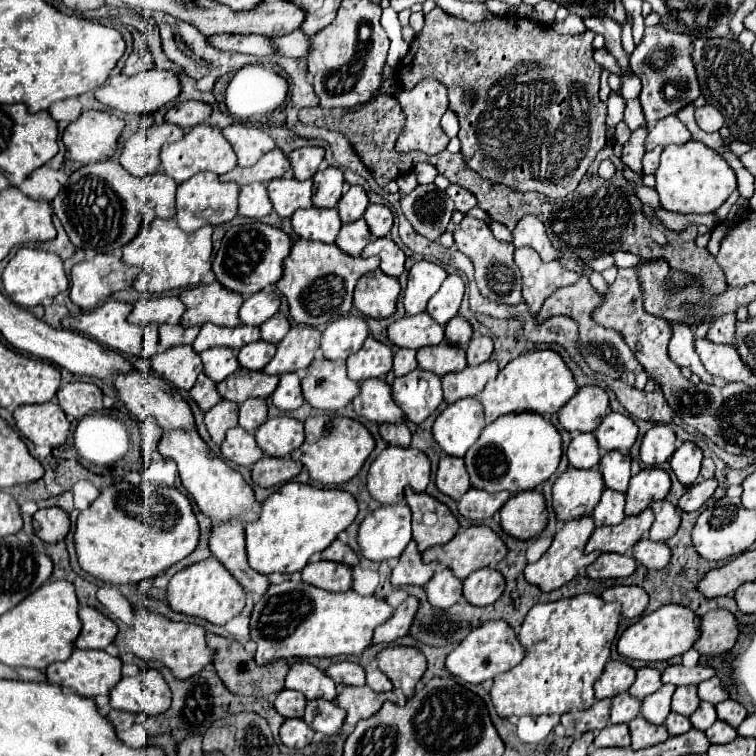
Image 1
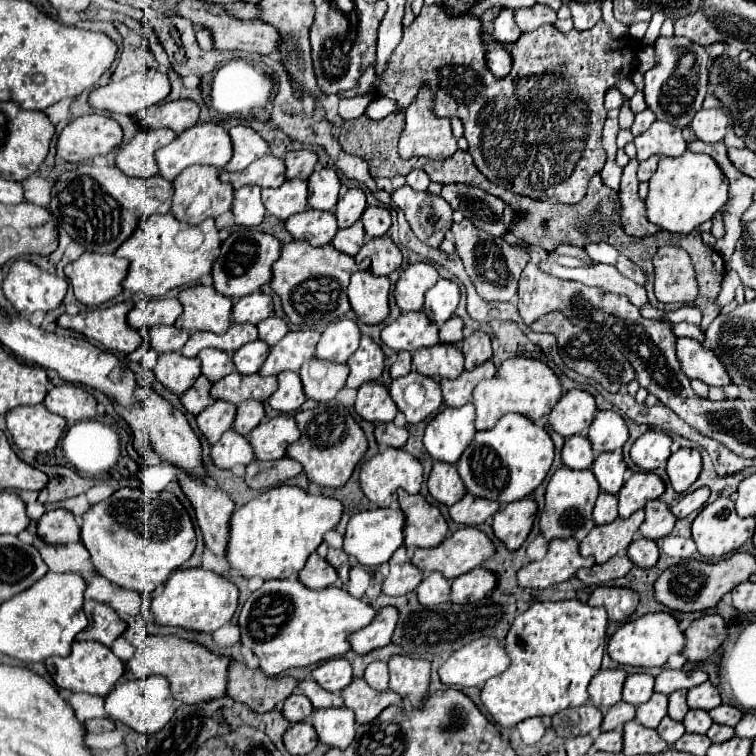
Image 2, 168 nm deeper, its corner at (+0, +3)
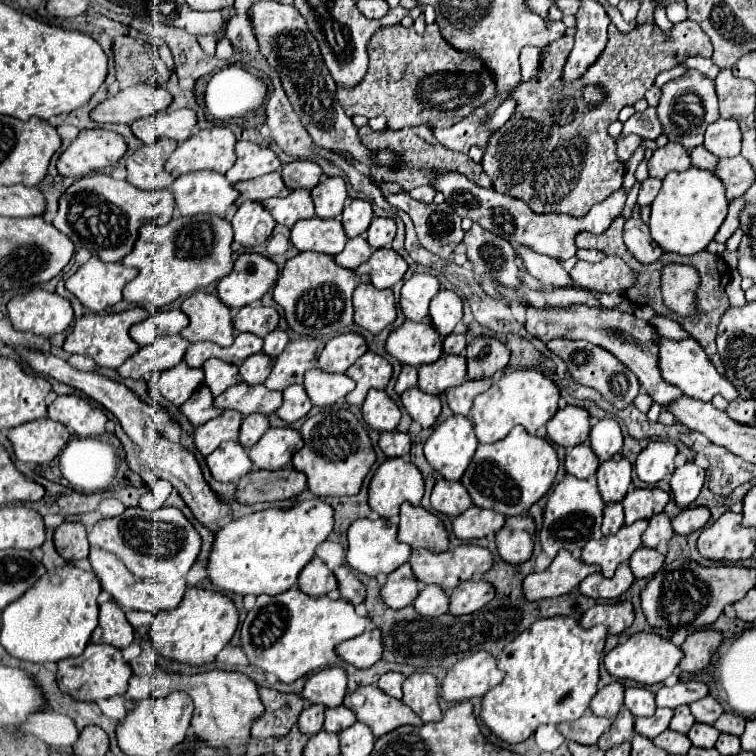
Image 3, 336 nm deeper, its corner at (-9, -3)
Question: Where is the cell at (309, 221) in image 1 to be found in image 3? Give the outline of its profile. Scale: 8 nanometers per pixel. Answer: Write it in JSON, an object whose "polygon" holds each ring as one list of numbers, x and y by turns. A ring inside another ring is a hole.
{"polygon":[[304,219,296,221,290,235,298,251,320,251,328,255,338,255,346,245,346,233,338,219]]}

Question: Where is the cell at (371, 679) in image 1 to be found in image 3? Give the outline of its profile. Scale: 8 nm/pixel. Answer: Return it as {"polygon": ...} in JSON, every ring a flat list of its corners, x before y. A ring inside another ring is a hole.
{"polygon":[[388,671,380,677,378,681,378,687,388,693,390,697,396,697,396,699,402,699,402,681,404,681,404,675,402,673,396,673,396,671]]}

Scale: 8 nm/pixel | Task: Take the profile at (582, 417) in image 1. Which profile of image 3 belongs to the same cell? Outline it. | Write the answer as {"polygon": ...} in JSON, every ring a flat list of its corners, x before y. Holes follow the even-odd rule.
{"polygon":[[568,405,558,409,558,413,546,425,550,441,562,447,576,447,586,443,590,437,590,413,584,407]]}

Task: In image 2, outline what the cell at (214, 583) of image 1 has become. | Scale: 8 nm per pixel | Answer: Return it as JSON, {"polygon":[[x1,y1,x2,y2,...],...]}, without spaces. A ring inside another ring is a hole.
{"polygon":[[177,569,165,583,165,591,151,601,151,615,155,625,183,627,197,633,213,633,231,621,237,609,239,591,237,587,213,571,197,569]]}

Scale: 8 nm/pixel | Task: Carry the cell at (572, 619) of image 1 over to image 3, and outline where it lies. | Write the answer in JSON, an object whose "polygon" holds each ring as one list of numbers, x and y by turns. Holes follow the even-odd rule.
{"polygon":[[564,615,534,621,500,653,498,669,504,669,506,677,500,685,490,689,482,697,482,713,480,713,482,721,502,741,520,743,520,741,526,741,540,725,546,725,546,723,556,725,562,721,574,721,582,717,590,709,590,701,598,691,600,659,606,645,606,637,608,637,608,629,604,629,604,625,584,629,576,619,564,617]]}

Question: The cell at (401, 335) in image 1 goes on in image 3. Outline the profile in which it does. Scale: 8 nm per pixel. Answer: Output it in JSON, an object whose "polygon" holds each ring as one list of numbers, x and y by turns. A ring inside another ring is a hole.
{"polygon":[[406,321,388,335,386,351,400,363,420,367,434,363,442,355,442,337,432,323]]}

